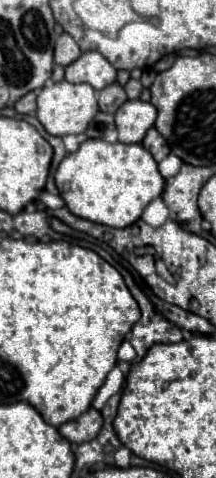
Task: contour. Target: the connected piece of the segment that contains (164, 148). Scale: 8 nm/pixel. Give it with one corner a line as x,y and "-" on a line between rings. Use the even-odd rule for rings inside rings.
152,127
152,129
148,129
148,133
146,133
146,137
144,137
144,141
142,141
142,145
154,155
154,159
160,163
168,153
170,153
170,147
168,147
168,143
166,143
166,139

